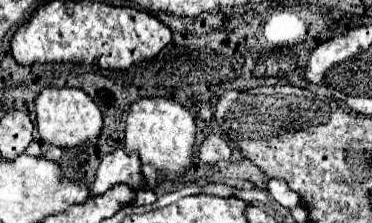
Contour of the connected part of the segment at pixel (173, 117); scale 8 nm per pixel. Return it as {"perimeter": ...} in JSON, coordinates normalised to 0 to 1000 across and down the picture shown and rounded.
{"perimeter":[[[379,444],[352,471],[341,525],[336,668],[341,686],[374,686],[379,731],[411,740],[433,776],[487,794],[524,713],[524,525],[492,471],[454,444]]]}

